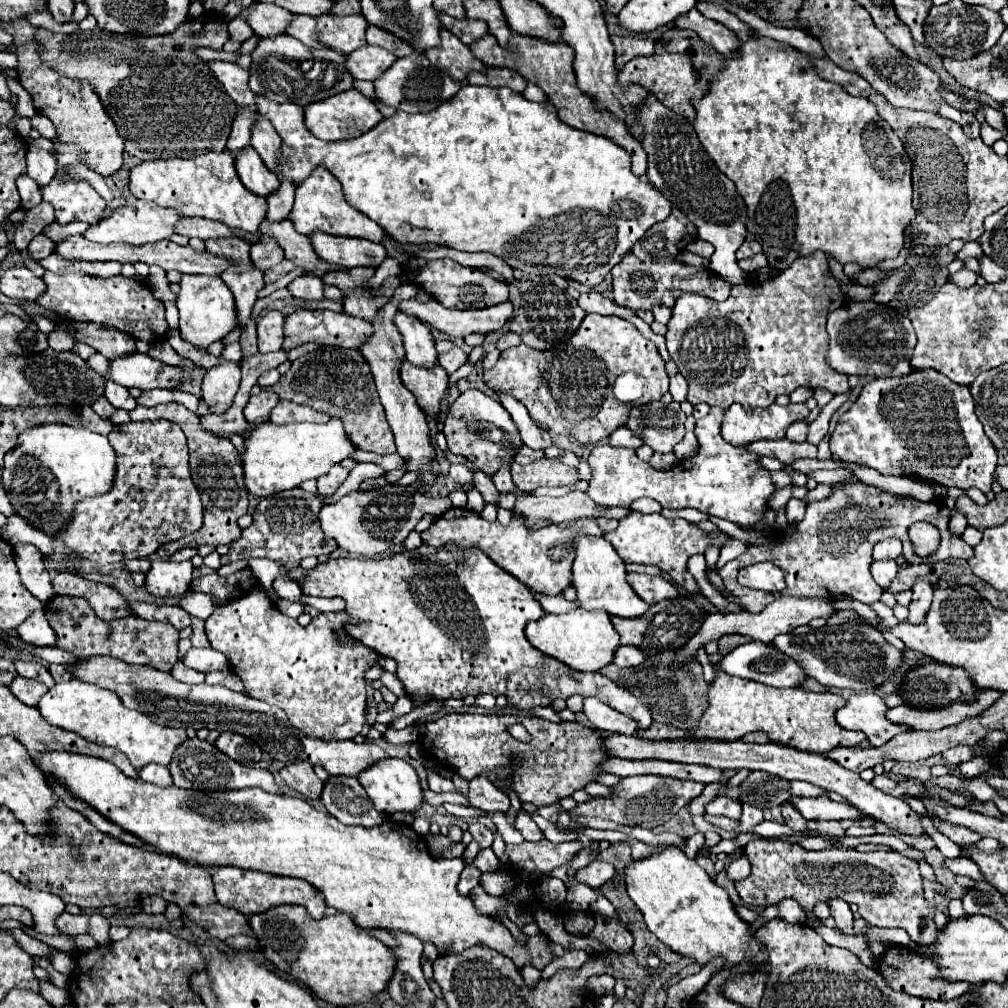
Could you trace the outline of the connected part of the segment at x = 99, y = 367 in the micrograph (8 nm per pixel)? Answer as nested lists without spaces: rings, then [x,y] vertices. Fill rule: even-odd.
[[[92,353],[92,355],[90,355],[90,359],[88,359],[86,363],[88,363],[88,367],[90,367],[90,369],[98,371],[100,375],[102,375],[102,373],[108,373],[108,371],[106,371],[106,367],[108,367],[108,365],[106,365],[106,363],[108,363],[108,359],[106,359],[104,355],[100,355],[100,353]]]

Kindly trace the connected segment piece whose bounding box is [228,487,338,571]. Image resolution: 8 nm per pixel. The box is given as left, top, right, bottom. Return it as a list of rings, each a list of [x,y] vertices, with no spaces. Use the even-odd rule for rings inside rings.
[[[290,489],[282,491],[270,497],[262,497],[254,511],[254,521],[248,529],[242,531],[242,537],[236,539],[230,545],[228,559],[230,561],[240,561],[240,559],[250,559],[250,557],[266,557],[272,561],[278,561],[288,569],[298,567],[300,561],[308,555],[322,555],[322,553],[332,553],[338,545],[334,539],[328,539],[318,523],[318,511],[322,507],[322,501],[316,493],[306,493],[302,489]]]

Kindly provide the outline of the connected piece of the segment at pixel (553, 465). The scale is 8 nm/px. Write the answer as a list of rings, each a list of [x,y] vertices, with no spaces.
[[[536,459],[528,465],[512,465],[512,481],[516,485],[516,489],[520,489],[522,493],[532,493],[534,489],[548,485],[576,485],[580,481],[578,469],[576,467],[568,467],[566,463],[562,463],[562,459]]]

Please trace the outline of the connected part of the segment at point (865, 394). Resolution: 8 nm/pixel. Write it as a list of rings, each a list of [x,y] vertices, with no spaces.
[[[914,369],[900,379],[874,379],[868,381],[852,407],[840,417],[830,437],[832,455],[848,463],[858,463],[876,469],[882,475],[920,477],[944,487],[978,487],[982,493],[992,489],[994,469],[998,463],[998,451],[992,447],[988,435],[984,435],[982,423],[976,419],[974,401],[970,389],[952,383],[948,377],[932,369]]]

